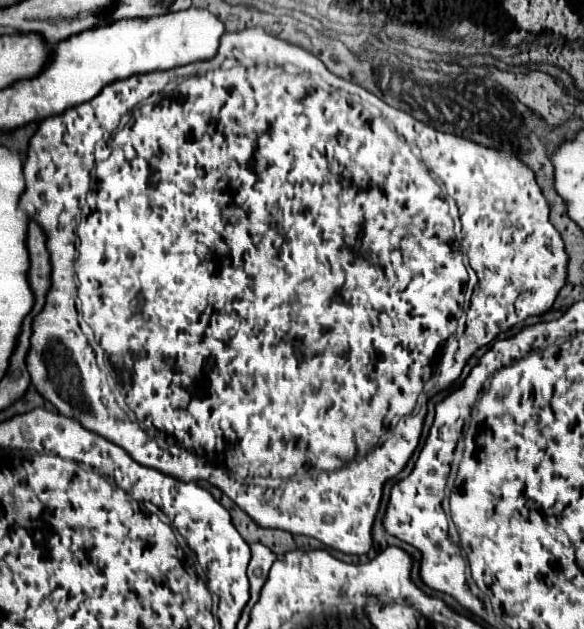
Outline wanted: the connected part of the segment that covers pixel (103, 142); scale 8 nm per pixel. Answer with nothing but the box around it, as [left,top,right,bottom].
[25,28,567,554]

